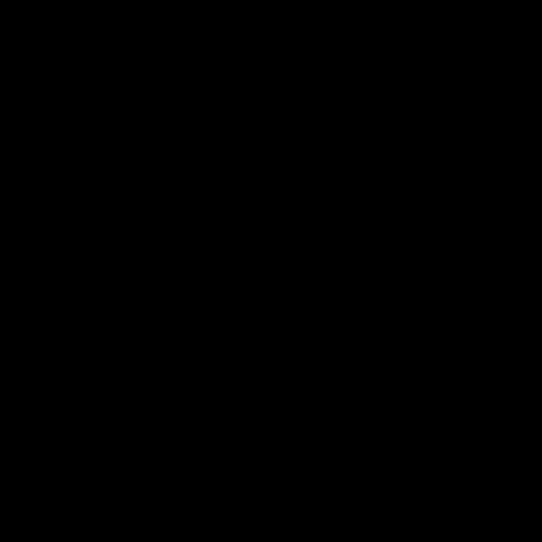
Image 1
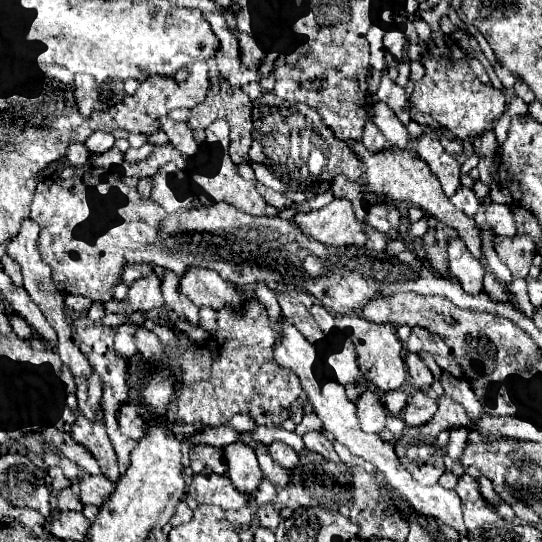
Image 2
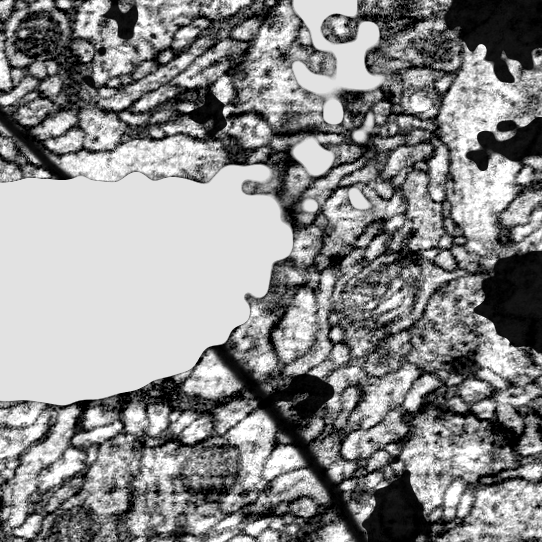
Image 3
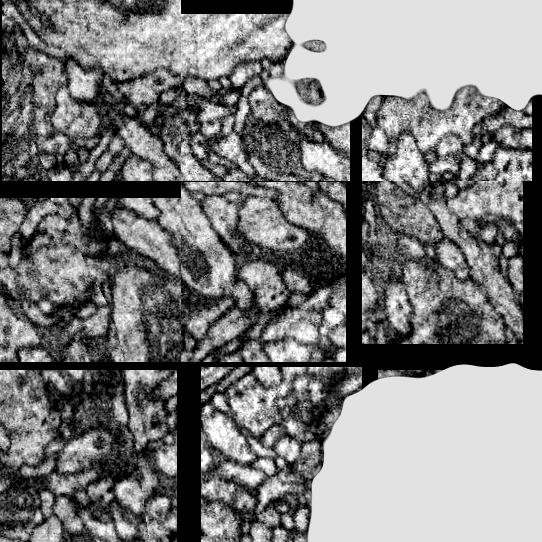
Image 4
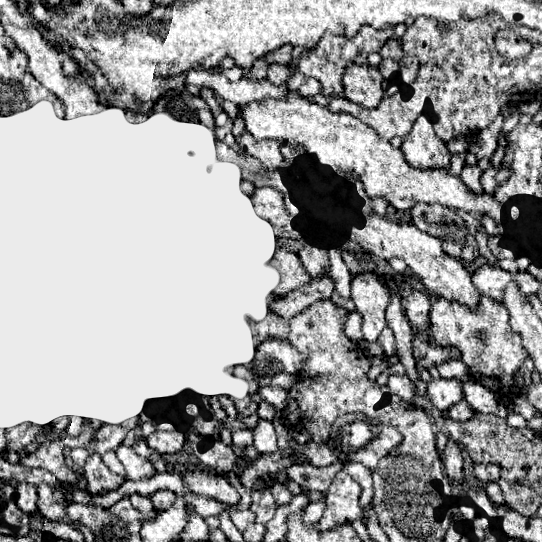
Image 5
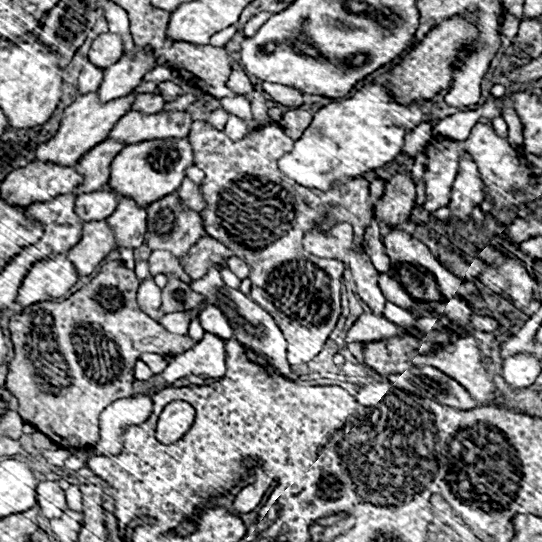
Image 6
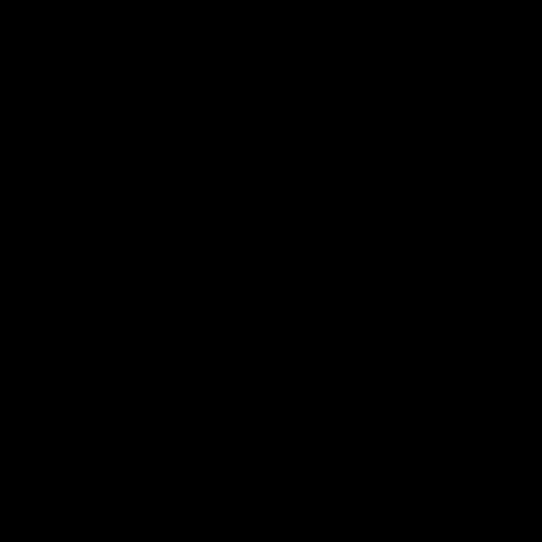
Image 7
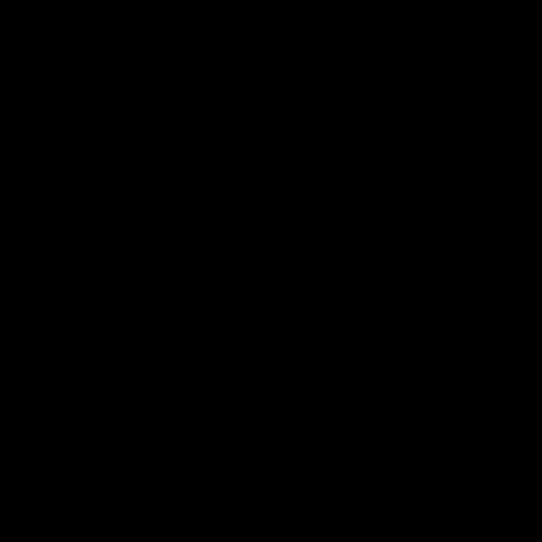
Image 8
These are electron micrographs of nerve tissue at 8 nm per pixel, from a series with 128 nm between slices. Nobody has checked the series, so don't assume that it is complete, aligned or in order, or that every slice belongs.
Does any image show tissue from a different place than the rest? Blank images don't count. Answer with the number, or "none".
6

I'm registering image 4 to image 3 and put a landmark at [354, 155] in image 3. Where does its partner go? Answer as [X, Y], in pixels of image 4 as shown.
[150, 162]

